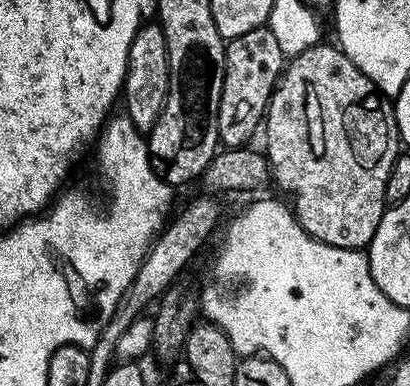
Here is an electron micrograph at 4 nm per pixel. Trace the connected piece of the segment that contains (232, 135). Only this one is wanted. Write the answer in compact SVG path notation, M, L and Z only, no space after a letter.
M265 24L253 28L251 32L243 36L227 39L224 47L224 79L222 80L222 96L218 104L218 136L219 145L224 148L244 148L248 142L261 129L268 113L268 102L272 99L272 93L276 91L276 83L279 82L284 72L286 57L278 44L277 37L271 28Z

